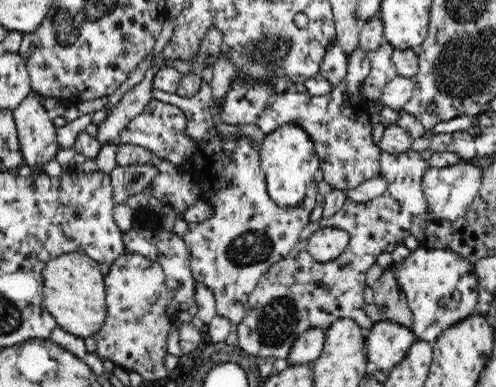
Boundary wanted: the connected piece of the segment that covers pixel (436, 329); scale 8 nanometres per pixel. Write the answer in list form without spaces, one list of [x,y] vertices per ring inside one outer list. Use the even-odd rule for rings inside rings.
[[[419,246],[398,263],[395,275],[412,311],[412,324],[409,328],[418,341],[433,344],[448,327],[469,316],[480,314],[475,265],[452,250]]]

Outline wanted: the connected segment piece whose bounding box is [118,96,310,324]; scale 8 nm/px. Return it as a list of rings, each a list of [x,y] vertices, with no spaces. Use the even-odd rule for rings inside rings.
[[[155,96],[144,110],[135,116],[121,132],[118,140],[124,144],[135,144],[152,151],[174,167],[189,164],[199,185],[198,200],[211,207],[211,216],[203,222],[188,223],[188,231],[182,236],[190,257],[191,271],[195,282],[210,287],[214,293],[216,312],[229,318],[233,323],[242,322],[250,293],[258,286],[260,277],[284,257],[291,253],[298,242],[300,232],[309,223],[310,212],[301,204],[297,207],[278,207],[268,196],[266,179],[260,168],[260,143],[244,134],[224,137],[220,132],[208,140],[192,140],[186,133],[187,118],[184,111],[173,104],[166,104]]]

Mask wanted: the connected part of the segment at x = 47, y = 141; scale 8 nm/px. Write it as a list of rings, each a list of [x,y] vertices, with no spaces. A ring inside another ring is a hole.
[[[32,91],[14,110],[20,153],[24,165],[31,167],[32,176],[44,174],[44,166],[54,160],[59,148],[56,126],[42,105],[40,94]]]

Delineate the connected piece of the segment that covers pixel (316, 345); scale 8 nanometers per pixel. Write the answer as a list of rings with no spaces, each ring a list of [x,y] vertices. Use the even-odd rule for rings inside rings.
[[[319,326],[308,328],[291,345],[287,361],[292,364],[313,363],[323,351],[325,329]]]

